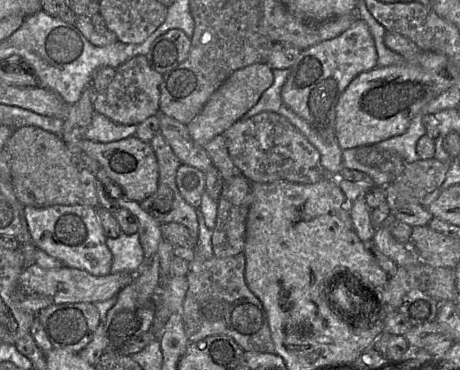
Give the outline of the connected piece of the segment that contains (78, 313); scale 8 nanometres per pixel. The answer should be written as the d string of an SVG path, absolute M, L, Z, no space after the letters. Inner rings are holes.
M93 303L56 304L37 315L48 339L56 349L79 353L93 339L100 315Z

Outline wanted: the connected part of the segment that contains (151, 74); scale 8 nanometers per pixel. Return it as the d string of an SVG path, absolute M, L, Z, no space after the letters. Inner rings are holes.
M138 55L117 67L114 79L102 92L95 93L93 107L113 122L122 125L138 125L160 112L160 86L164 75L155 71L146 56Z

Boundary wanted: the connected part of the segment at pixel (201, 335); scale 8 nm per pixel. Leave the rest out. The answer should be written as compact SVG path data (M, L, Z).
M195 250L195 258L189 263L187 274L188 290L182 309L184 330L190 343L200 341L209 336L226 335L233 338L244 352L275 353L266 310L246 283L245 267L246 257L244 253L226 258L214 256L206 259L198 257Z

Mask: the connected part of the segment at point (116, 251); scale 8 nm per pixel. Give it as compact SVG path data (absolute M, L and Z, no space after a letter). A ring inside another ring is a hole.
M138 233L107 238L106 245L113 255L110 274L126 272L136 275L144 258Z

